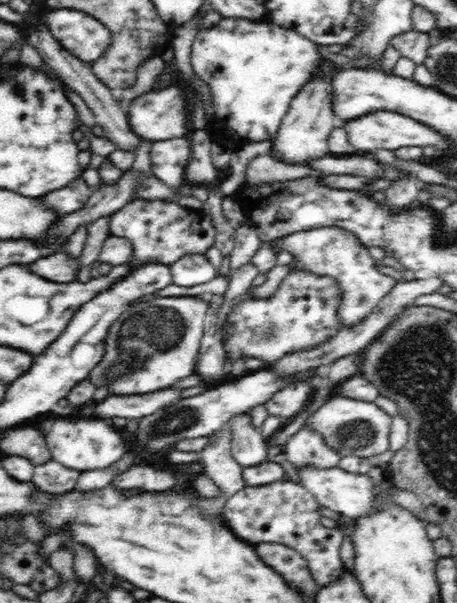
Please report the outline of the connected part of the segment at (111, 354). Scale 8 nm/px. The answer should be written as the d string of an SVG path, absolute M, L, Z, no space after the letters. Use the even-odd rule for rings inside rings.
M191 296L135 302L109 328L105 356L87 379L97 388L105 386L111 390L109 395L131 396L168 388L187 378L195 370L204 335L204 318L209 309L206 300Z

